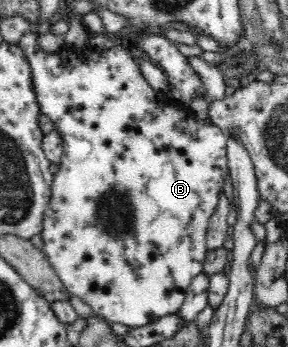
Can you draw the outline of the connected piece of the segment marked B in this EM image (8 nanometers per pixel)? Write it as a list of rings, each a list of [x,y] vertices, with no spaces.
[[[33,30],[30,33],[26,33],[26,35],[22,35],[22,39],[18,41],[18,45],[28,58],[30,58],[30,66],[32,66],[32,72],[34,72],[34,88],[36,88],[36,94],[38,94],[38,102],[40,102],[41,113],[46,115],[52,120],[54,124],[54,129],[58,131],[60,135],[62,135],[62,145],[63,145],[63,155],[59,164],[58,172],[53,175],[53,182],[51,185],[51,194],[49,199],[48,207],[44,212],[43,224],[41,237],[44,242],[44,251],[43,253],[47,256],[49,263],[52,264],[52,268],[55,271],[55,274],[58,276],[58,279],[62,281],[63,286],[69,291],[70,294],[76,295],[79,297],[86,305],[89,305],[92,308],[94,313],[102,316],[109,323],[120,323],[122,325],[128,325],[130,328],[138,328],[145,325],[148,325],[150,322],[156,322],[161,317],[170,315],[170,314],[178,314],[178,311],[182,309],[182,303],[184,303],[184,299],[186,299],[186,291],[188,291],[188,287],[190,287],[190,283],[192,283],[194,277],[197,277],[198,274],[204,272],[204,261],[206,259],[206,255],[208,255],[208,246],[206,245],[206,234],[210,221],[210,217],[214,215],[214,212],[217,208],[217,203],[219,202],[219,191],[223,188],[224,185],[224,176],[226,175],[226,171],[228,171],[229,167],[227,164],[227,137],[222,133],[222,130],[214,125],[200,124],[198,120],[195,119],[194,115],[190,111],[190,107],[184,107],[184,109],[178,109],[175,105],[173,105],[173,101],[169,101],[162,92],[156,91],[152,89],[148,82],[145,80],[145,77],[141,74],[137,63],[135,63],[136,55],[128,50],[124,50],[120,48],[120,46],[114,46],[111,50],[106,50],[103,52],[95,52],[89,47],[86,48],[78,48],[75,49],[72,55],[68,55],[70,51],[68,49],[61,49],[57,53],[46,53],[45,51],[40,51],[37,46],[37,37],[40,33],[40,30]]]

